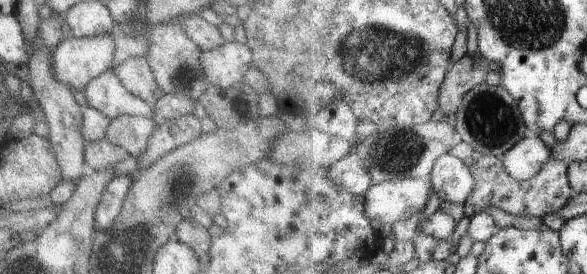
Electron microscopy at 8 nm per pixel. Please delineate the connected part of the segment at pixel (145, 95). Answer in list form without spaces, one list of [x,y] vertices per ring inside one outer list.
[[[145,57],[127,58],[111,69],[129,94],[144,101],[155,94],[158,86]]]

